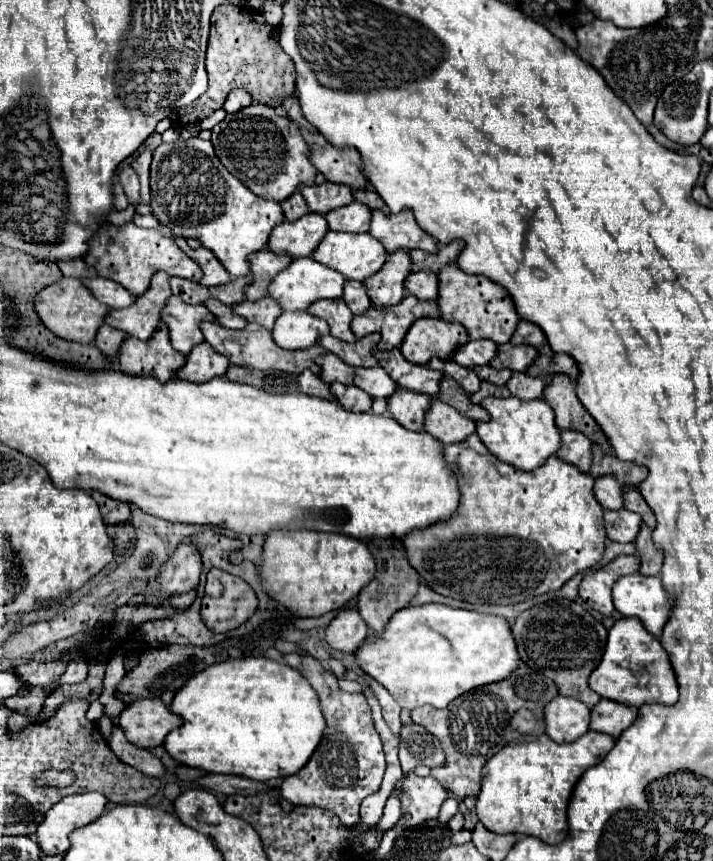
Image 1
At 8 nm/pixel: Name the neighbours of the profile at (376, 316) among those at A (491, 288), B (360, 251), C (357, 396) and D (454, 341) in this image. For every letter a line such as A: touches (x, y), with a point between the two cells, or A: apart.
A: touches (439, 308)
B: apart
C: apart
D: touches (414, 322)

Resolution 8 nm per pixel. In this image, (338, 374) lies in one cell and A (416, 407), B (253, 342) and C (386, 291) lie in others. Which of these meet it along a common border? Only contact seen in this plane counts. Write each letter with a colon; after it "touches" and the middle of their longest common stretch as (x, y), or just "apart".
A: apart
B: touches (319, 364)
C: apart

